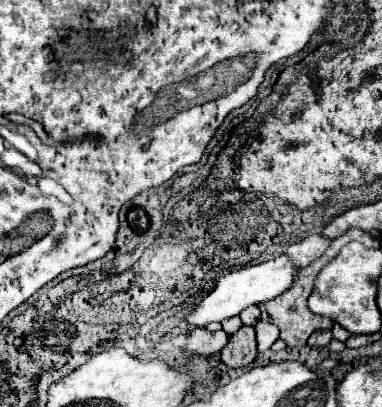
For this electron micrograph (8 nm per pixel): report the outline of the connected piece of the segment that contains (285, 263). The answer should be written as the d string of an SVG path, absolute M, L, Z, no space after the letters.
M277 256L277 258L261 262L257 266L249 266L243 270L235 270L231 274L225 274L219 280L219 284L215 286L215 290L203 298L203 302L193 310L193 314L187 316L187 322L191 326L203 326L209 322L221 322L231 316L237 316L247 306L263 304L263 302L273 300L275 296L283 294L285 290L289 290L291 282L295 282L295 274L299 274L299 268L287 256Z

